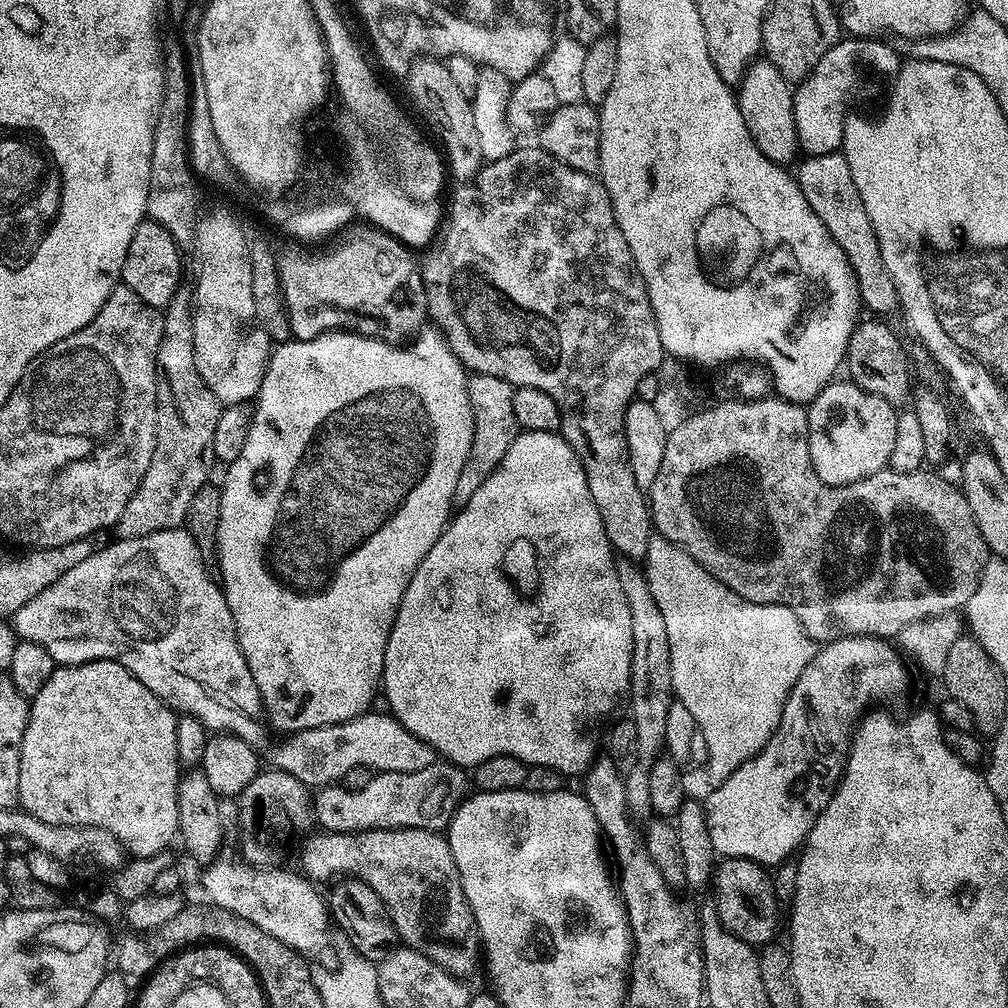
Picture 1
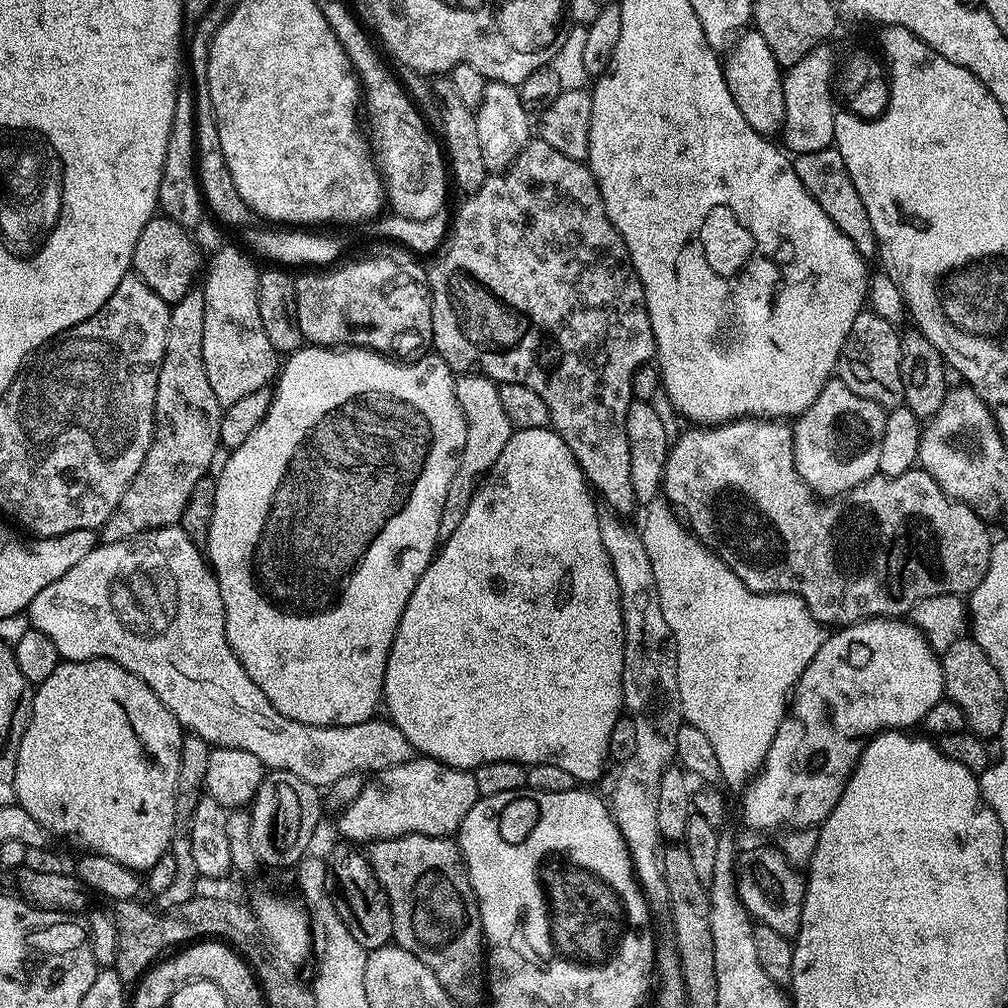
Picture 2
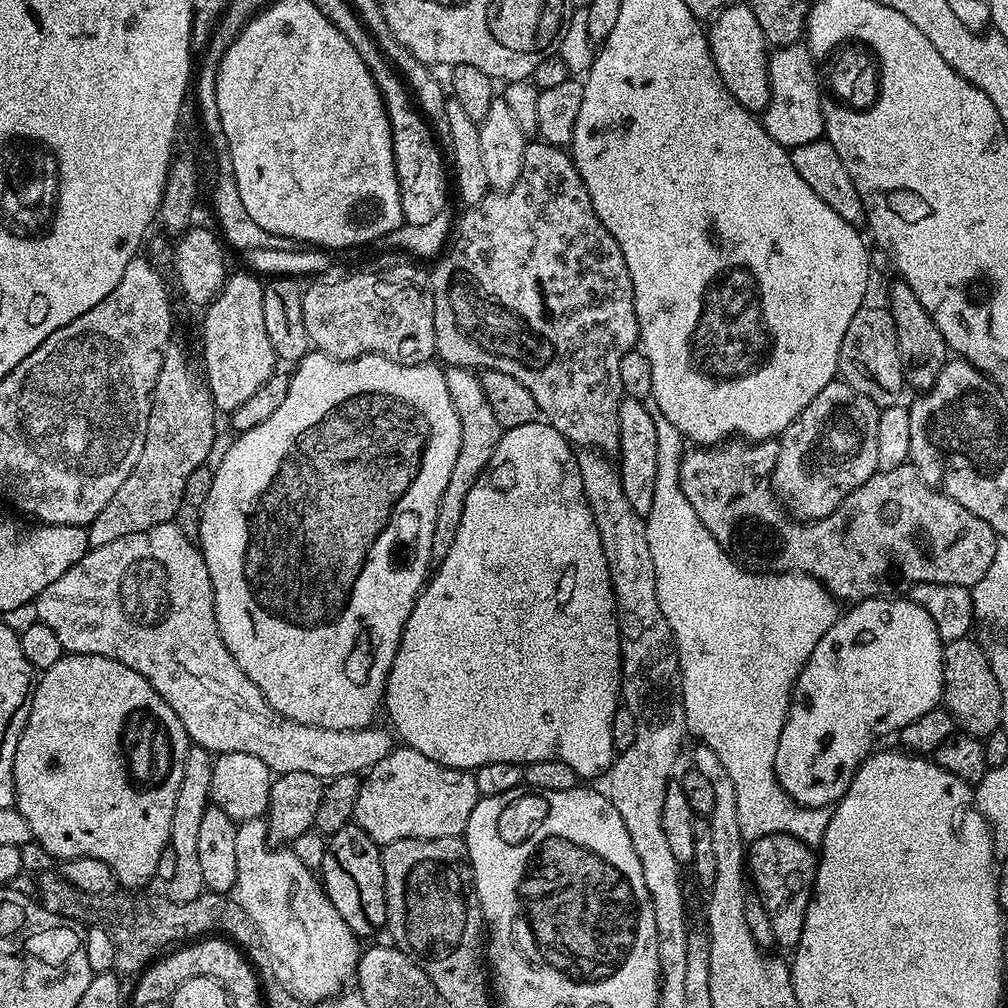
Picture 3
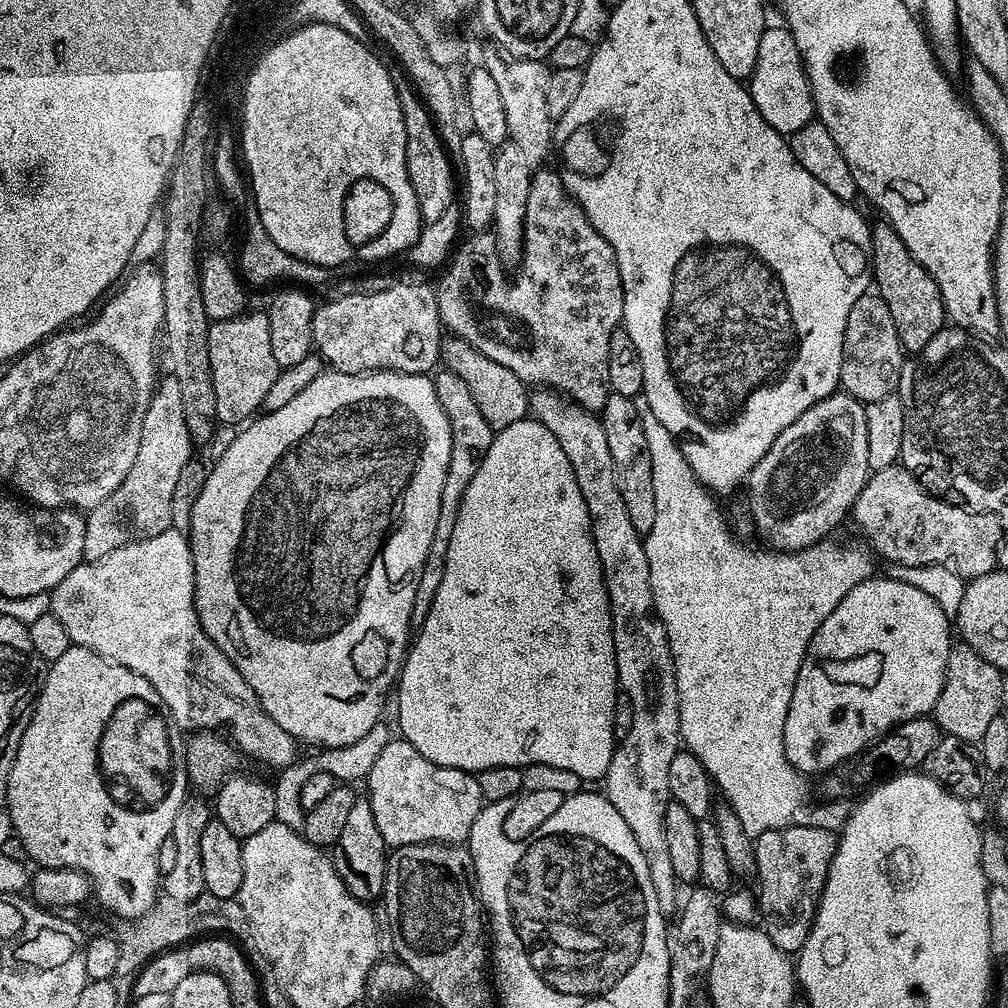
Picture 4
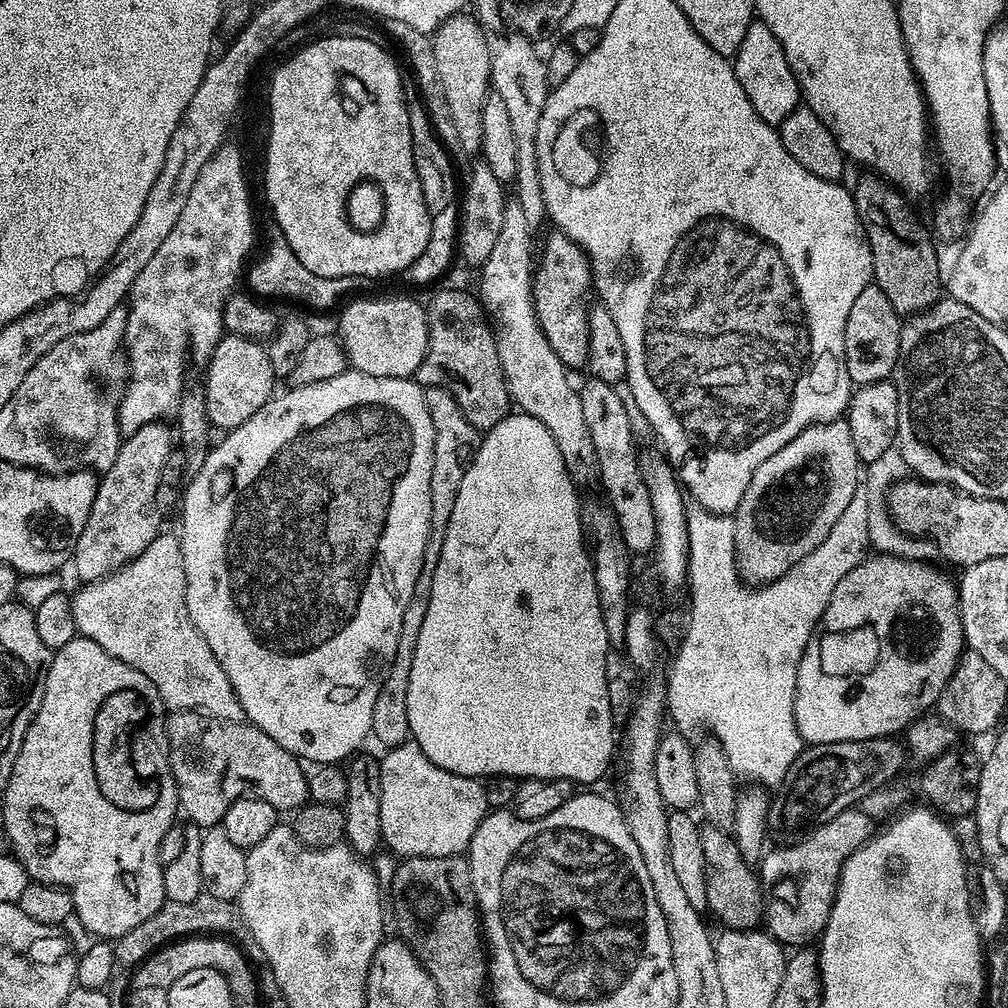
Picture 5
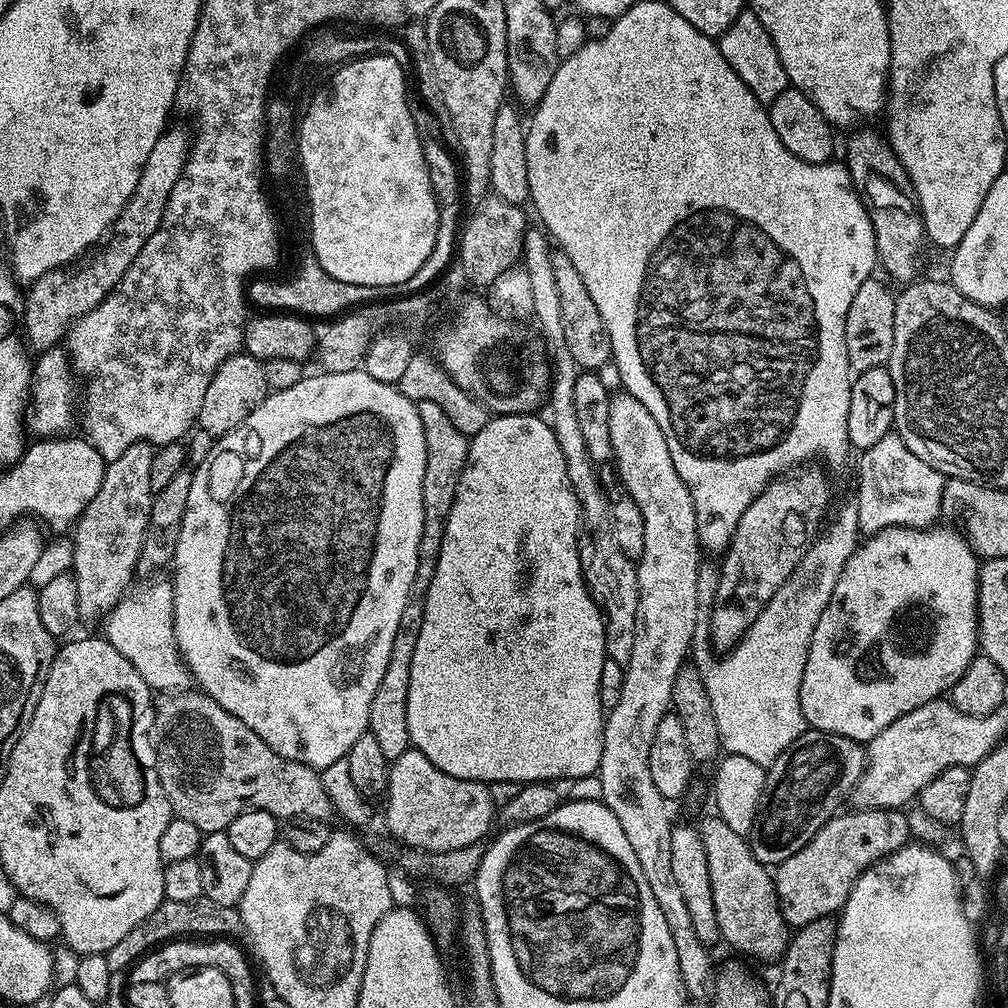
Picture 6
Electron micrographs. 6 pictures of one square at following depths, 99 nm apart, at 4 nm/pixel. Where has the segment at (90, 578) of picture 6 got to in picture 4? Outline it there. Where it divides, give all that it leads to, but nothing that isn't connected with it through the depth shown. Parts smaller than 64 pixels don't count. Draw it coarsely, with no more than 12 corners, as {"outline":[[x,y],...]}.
{"outline":[[178,382],[157,383],[134,466],[86,516],[84,560],[172,527],[194,445]]}

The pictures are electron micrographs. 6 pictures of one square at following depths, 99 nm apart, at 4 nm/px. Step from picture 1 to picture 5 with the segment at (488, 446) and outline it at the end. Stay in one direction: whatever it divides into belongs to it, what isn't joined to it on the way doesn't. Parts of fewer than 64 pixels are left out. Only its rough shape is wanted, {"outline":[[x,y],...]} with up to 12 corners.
{"outline":[[424,388],[434,422],[430,534],[398,650],[374,702],[371,739],[397,748],[414,646],[462,474],[482,439],[445,388]]}

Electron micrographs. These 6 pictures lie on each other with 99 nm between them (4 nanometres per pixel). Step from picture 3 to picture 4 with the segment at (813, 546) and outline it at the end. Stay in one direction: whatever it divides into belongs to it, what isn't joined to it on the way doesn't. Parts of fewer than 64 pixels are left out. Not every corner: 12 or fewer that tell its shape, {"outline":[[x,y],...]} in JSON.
{"outline":[[899,462],[850,520],[884,562],[964,582],[997,567],[994,514],[932,495]]}

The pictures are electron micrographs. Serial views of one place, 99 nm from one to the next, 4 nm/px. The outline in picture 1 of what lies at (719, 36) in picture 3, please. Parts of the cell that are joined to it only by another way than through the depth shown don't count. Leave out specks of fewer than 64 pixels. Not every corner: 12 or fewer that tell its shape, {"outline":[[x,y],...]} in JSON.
{"outline":[[767,58],[738,85],[742,122],[770,162],[801,155],[793,85]]}

